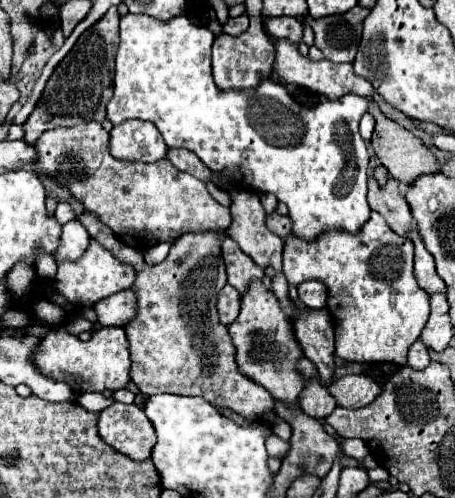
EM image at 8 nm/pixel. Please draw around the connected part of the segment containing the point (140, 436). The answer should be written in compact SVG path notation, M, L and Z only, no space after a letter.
M114 401L110 407L98 413L98 433L104 443L116 451L144 461L150 457L150 449L156 443L156 433L150 419L140 407Z

